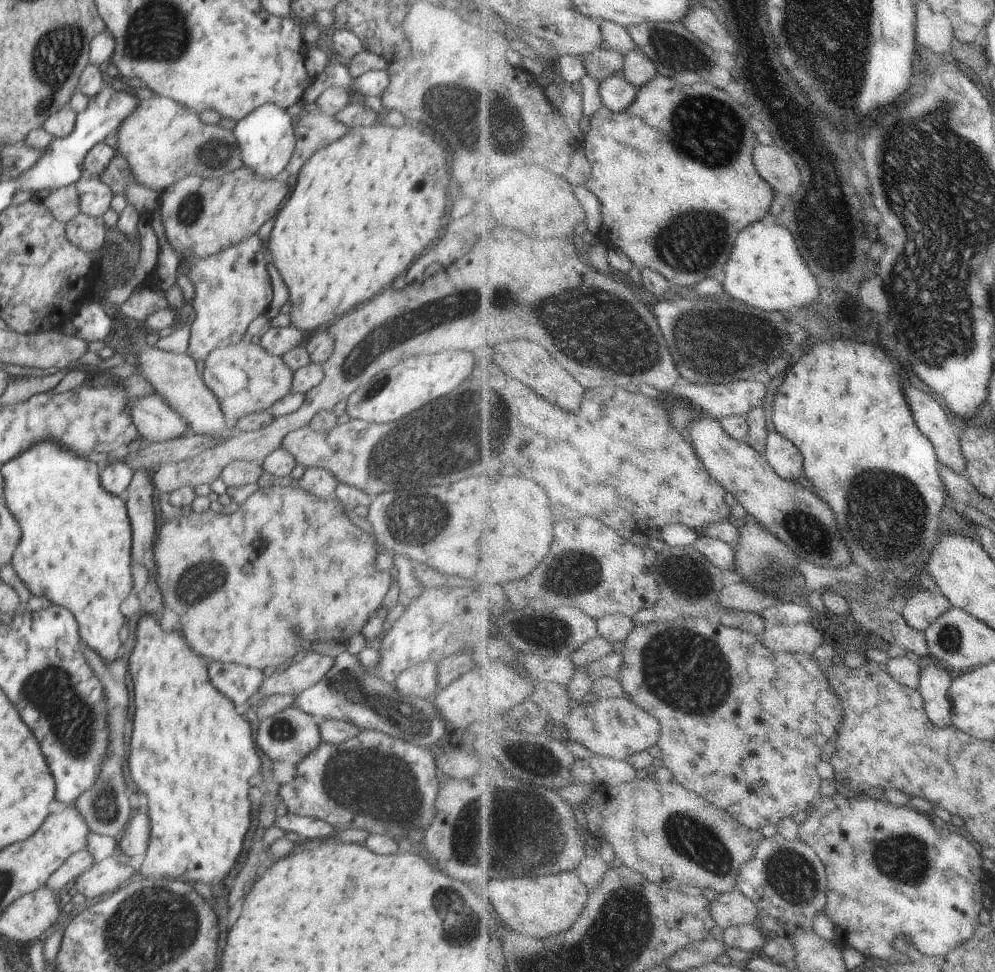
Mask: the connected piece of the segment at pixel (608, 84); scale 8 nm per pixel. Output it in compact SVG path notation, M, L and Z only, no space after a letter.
M618 73L601 83L600 94L608 108L622 112L636 102L640 91L639 86L629 81L623 73Z

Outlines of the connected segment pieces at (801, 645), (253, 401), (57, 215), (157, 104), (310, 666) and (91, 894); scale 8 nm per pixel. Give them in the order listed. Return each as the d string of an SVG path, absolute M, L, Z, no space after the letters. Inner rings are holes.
M812 624L776 625L762 634L763 643L774 652L810 653L824 644L824 634Z
M241 340L233 345L218 346L211 350L204 360L201 377L219 400L226 422L234 426L240 417L268 411L275 402L290 393L293 372L283 361L283 357L268 353L260 345Z
M68 185L50 191L41 203L52 213L53 218L60 223L71 221L79 212L79 194L75 185Z
M168 96L140 101L115 133L118 136L115 152L124 157L135 182L161 193L193 174L212 178L241 167L233 131L203 124L195 110L186 109Z
M308 652L302 660L291 660L288 664L277 670L271 676L264 676L259 692L265 696L276 696L276 694L288 694L288 696L298 696L304 689L313 687L335 663L335 660L327 655Z
M117 849L111 857L103 859L101 862L93 865L89 870L83 872L77 877L74 889L85 895L87 898L95 898L110 894L118 890L128 880L133 878L136 874L134 868L130 865L130 857Z

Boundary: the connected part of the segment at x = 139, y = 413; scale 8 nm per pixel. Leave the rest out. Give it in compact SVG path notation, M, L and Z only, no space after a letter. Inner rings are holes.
M158 394L129 401L129 409L139 436L147 443L163 443L182 437L187 429L184 418L173 411Z

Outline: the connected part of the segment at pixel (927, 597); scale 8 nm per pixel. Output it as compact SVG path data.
M920 590L908 600L903 615L914 628L925 631L950 608L951 602L940 591L932 593Z

